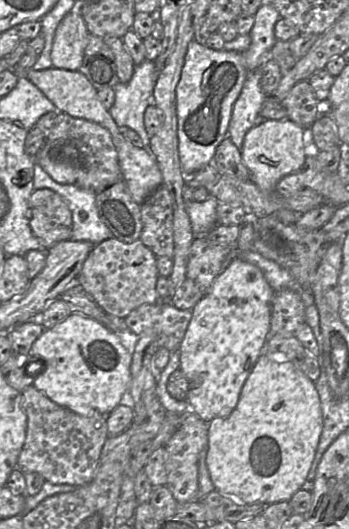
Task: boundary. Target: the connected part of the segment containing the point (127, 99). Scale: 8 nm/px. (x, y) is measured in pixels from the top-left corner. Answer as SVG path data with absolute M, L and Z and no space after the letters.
M145 60L134 66L132 78L127 83L118 82L114 87L115 101L108 110L118 127L128 127L140 137L144 148L149 148L150 137L144 126L144 112L149 105L155 104L154 88L159 76L154 62Z

